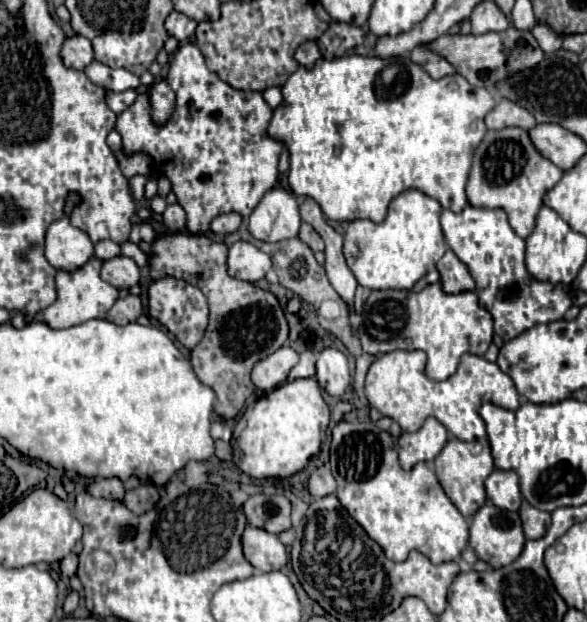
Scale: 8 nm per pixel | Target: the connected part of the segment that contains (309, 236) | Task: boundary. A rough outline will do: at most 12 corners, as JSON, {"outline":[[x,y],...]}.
{"outline":[[302,224],[300,236],[312,250],[324,250],[324,242],[310,224]]}

